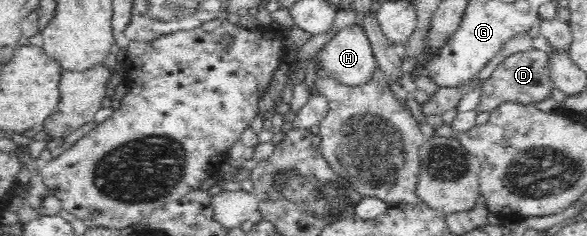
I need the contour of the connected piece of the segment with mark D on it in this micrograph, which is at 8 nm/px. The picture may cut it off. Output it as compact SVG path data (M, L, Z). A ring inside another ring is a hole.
M530 49L524 52L509 54L493 70L490 78L485 81L480 95L480 102L476 107L477 113L491 113L499 105L513 102L521 105L534 105L539 101L545 101L551 97L554 83L550 76L552 54L541 51L541 49Z

